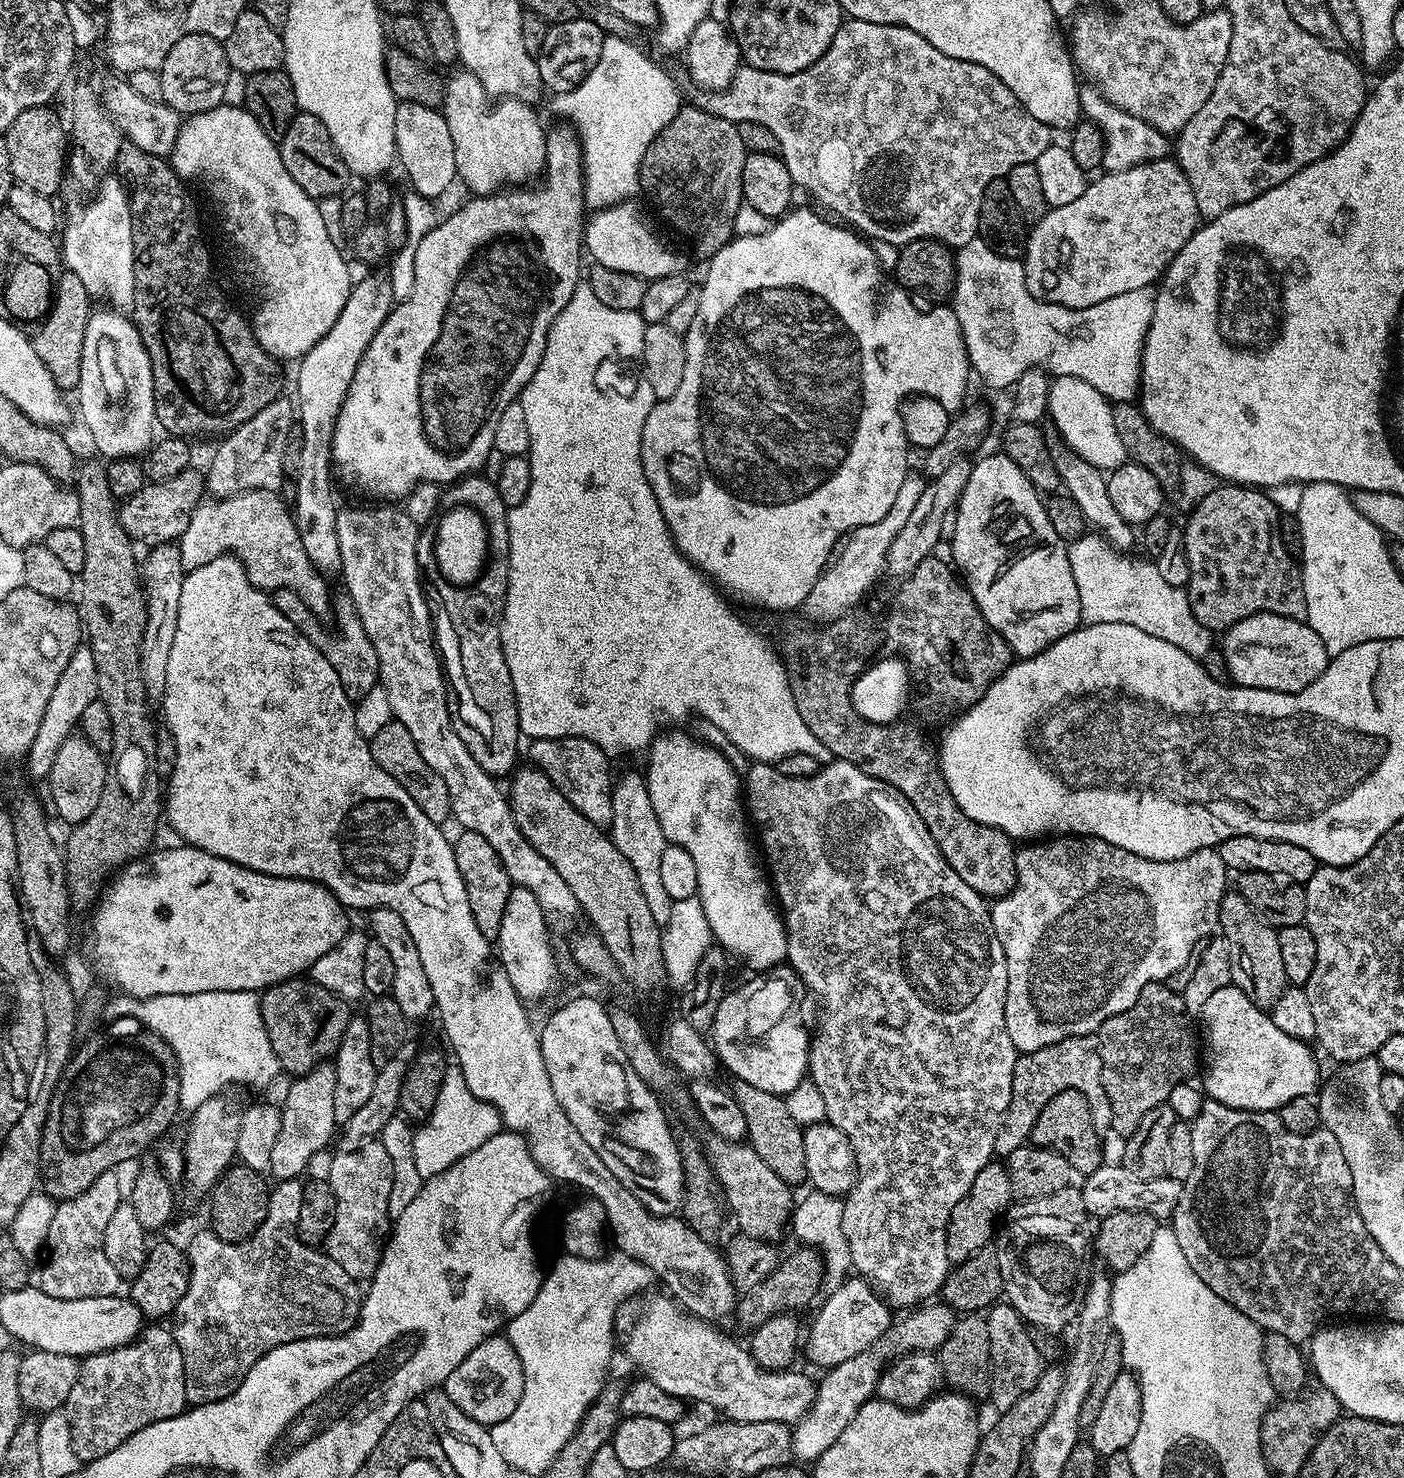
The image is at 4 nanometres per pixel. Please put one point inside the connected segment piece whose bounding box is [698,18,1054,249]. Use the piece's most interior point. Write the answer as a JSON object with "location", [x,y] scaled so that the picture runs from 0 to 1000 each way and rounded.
{"location":[641,95]}

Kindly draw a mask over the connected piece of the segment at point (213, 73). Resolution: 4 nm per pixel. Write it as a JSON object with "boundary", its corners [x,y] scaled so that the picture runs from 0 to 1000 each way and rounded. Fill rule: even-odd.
{"boundary":[[[132,23],[127,26],[127,28],[121,31],[121,37],[118,37],[113,48],[115,55],[115,68],[127,76],[146,76],[160,70],[161,53],[164,48],[162,40],[158,28],[155,26],[150,26],[150,23]]]}

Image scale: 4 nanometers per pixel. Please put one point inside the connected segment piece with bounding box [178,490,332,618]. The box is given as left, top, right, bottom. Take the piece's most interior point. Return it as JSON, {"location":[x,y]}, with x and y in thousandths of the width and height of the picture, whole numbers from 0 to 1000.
{"location":[182,357]}

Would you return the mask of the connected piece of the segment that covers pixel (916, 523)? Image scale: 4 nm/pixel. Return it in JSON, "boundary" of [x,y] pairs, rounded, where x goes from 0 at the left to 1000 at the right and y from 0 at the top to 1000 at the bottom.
{"boundary":[[[689,310],[678,311],[677,315],[674,315],[674,318],[671,318],[671,321],[663,323],[657,328],[656,336],[651,342],[651,345],[645,352],[645,356],[640,359],[639,363],[634,367],[632,376],[632,386],[635,386],[638,391],[643,391],[647,387],[651,386],[651,383],[654,383],[654,380],[657,380],[661,376],[664,376],[665,369],[668,368],[672,363],[672,353],[676,351],[677,347],[684,340],[684,335],[688,329],[688,326],[691,326],[691,318],[693,312]]]}

